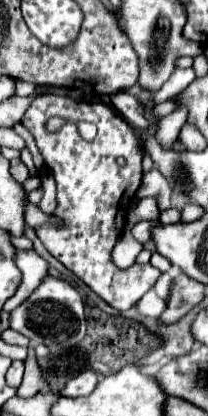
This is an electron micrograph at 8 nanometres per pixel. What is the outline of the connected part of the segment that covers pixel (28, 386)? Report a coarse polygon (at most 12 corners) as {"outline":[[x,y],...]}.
{"outline":[[35,350],[25,360],[25,376],[17,396],[29,398],[49,388]]}

